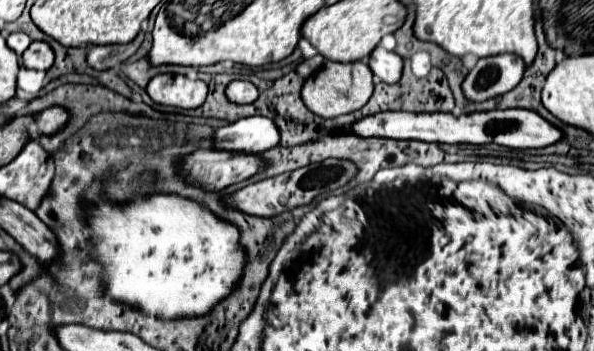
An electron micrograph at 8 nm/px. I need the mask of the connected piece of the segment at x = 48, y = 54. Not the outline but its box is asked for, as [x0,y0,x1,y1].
[22,42,54,70]

